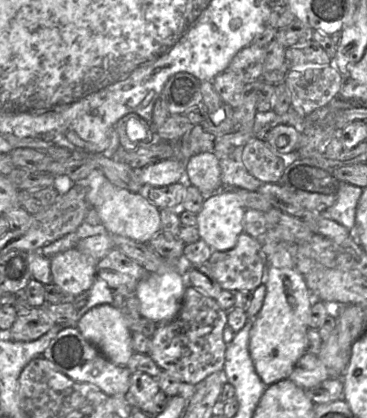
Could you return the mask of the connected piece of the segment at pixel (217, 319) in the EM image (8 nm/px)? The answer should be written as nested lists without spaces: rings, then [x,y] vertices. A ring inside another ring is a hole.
[[[188,285],[177,316],[169,322],[158,323],[151,337],[150,357],[162,370],[168,371],[177,379],[190,385],[196,385],[210,374],[221,371],[224,369],[227,347],[223,339],[224,328],[228,325],[227,312],[219,306],[217,300]]]

